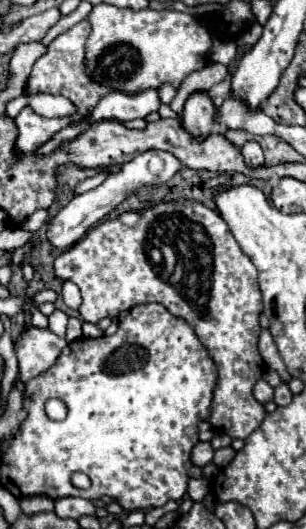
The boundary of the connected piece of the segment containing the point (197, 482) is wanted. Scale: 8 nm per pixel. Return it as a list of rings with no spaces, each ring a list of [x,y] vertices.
[[[190,479],[188,482],[187,492],[195,502],[201,502],[209,490],[209,481],[207,479]]]

